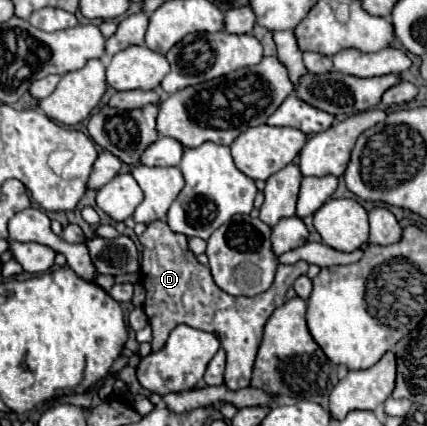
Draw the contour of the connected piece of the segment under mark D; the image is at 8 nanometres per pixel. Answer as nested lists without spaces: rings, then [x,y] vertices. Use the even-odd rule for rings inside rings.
[[[167,221],[149,223],[145,233],[139,237],[139,243],[141,243],[141,275],[143,275],[141,281],[147,293],[143,309],[153,329],[153,341],[151,341],[153,351],[159,351],[165,345],[169,333],[181,323],[195,329],[217,333],[221,347],[227,353],[225,387],[229,387],[231,391],[249,387],[251,369],[261,343],[263,327],[271,317],[271,313],[285,303],[287,289],[293,285],[297,277],[307,273],[309,265],[305,261],[299,261],[295,265],[279,265],[277,277],[265,293],[257,297],[233,297],[213,283],[211,271],[205,265],[201,265],[189,251],[187,237],[173,233]]]

